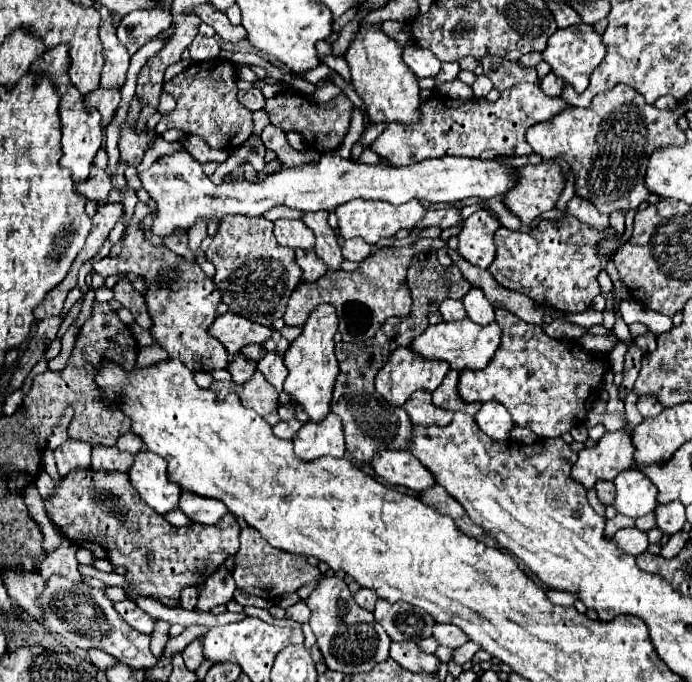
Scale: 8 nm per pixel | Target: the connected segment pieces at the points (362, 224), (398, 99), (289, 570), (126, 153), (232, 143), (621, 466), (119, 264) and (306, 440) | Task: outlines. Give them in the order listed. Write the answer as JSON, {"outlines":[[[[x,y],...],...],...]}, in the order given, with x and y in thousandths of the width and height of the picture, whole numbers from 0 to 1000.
{"outlines":[[[[503,295],[497,298],[497,304],[486,304],[486,315],[491,324],[491,342],[497,350],[509,350],[509,348],[523,348],[532,359],[543,359],[549,350],[555,348],[566,348],[572,345],[578,336],[598,336],[607,321],[613,321],[616,306],[601,298],[601,295],[590,295],[578,304],[566,304],[564,298],[538,298],[538,295]]],[[[523,37],[517,43],[517,48],[512,51],[503,75],[497,78],[497,87],[506,98],[506,110],[509,110],[509,125],[514,130],[514,136],[523,142],[526,154],[529,154],[529,166],[535,172],[538,180],[584,180],[584,183],[598,183],[607,174],[607,128],[604,128],[604,116],[601,110],[595,110],[595,104],[590,104],[584,87],[581,87],[581,69],[561,54],[552,45],[552,37]]],[[[355,773],[350,776],[347,782],[347,805],[344,811],[338,814],[341,817],[341,831],[338,831],[338,852],[341,852],[341,861],[347,867],[355,867],[355,870],[367,870],[373,875],[382,875],[382,878],[402,878],[405,872],[410,870],[419,870],[419,867],[431,867],[439,855],[445,852],[457,852],[465,846],[462,834],[457,834],[454,828],[448,828],[442,823],[442,817],[436,814],[425,814],[425,811],[413,811],[413,808],[405,808],[399,802],[393,802],[384,790],[376,787],[376,782],[364,773]]],[[[194,139],[191,151],[188,151],[188,160],[185,160],[185,169],[182,169],[182,174],[176,180],[176,189],[173,189],[173,204],[171,204],[173,236],[185,239],[185,242],[194,242],[194,245],[202,242],[208,224],[220,216],[223,201],[225,201],[225,195],[217,195],[217,192],[208,192],[208,195],[194,192],[197,174],[202,172],[202,163],[205,163],[202,142]]],[[[327,87],[277,92],[269,104],[237,122],[237,133],[254,145],[254,160],[225,183],[228,195],[260,189],[269,198],[289,198],[306,218],[338,221],[364,198],[364,163],[341,145],[341,98]]],[[[902,626],[896,632],[873,635],[861,655],[841,658],[827,685],[827,702],[853,720],[864,705],[887,705],[890,696],[910,688],[913,679],[916,652],[908,626]]],[[[199,298],[194,306],[194,315],[179,339],[179,353],[176,353],[176,365],[168,374],[156,374],[150,380],[145,380],[142,386],[136,386],[136,397],[147,406],[159,406],[159,403],[179,403],[179,400],[197,400],[199,406],[208,409],[211,415],[211,447],[217,456],[217,465],[223,471],[217,488],[223,491],[225,503],[231,509],[237,509],[246,521],[246,526],[260,526],[269,538],[275,538],[277,544],[306,544],[306,541],[324,541],[329,532],[329,518],[324,512],[324,506],[318,500],[312,500],[303,488],[301,479],[309,474],[312,468],[312,450],[318,447],[318,424],[312,421],[312,415],[306,415],[306,406],[298,406],[289,394],[286,386],[275,386],[266,377],[254,374],[251,368],[246,368],[240,359],[220,359],[205,339],[205,327],[208,318],[217,312],[217,304],[211,298]]],[[[474,606],[462,620],[442,617],[425,641],[425,664],[436,676],[451,676],[468,667],[494,670],[500,664],[500,650],[491,611]]]]}

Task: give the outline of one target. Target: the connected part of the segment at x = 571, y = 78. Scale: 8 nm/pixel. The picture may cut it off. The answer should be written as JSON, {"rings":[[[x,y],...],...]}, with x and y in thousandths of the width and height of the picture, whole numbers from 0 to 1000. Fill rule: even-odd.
{"rings":[[[835,34],[832,40],[818,40],[818,43],[806,43],[795,60],[792,69],[783,78],[783,87],[789,92],[795,92],[798,107],[803,107],[806,113],[812,113],[818,122],[824,122],[835,136],[841,136],[850,128],[850,116],[855,110],[855,104],[870,92],[876,81],[876,69],[870,63],[870,51],[864,51],[858,45],[858,37],[844,37]]]}

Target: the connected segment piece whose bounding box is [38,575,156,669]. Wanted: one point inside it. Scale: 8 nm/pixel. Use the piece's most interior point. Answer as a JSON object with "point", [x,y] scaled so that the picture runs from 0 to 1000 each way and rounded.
{"point":[108,896]}

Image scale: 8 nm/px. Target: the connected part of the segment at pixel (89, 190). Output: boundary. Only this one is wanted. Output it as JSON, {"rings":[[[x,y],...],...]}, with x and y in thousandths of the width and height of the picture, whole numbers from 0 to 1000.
{"rings":[[[133,245],[130,260],[127,260],[121,268],[110,271],[110,277],[113,277],[127,295],[145,298],[147,292],[156,289],[156,283],[159,283],[159,277],[162,277],[162,268],[159,268],[159,260],[156,260],[156,254],[153,254],[150,248]]]}

